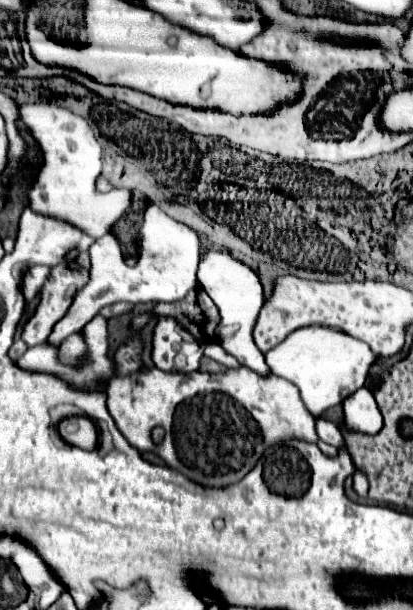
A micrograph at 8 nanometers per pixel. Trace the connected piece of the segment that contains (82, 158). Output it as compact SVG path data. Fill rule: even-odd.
M53 102L23 104L21 106L21 122L31 130L33 138L39 142L39 146L43 150L43 158L45 158L45 162L35 178L35 184L29 190L29 208L33 208L33 212L43 214L43 216L73 222L77 228L83 228L95 240L105 236L105 230L109 232L113 228L113 224L131 206L131 192L129 190L123 190L123 192L115 190L115 192L101 194L95 190L95 178L101 174L101 146L99 146L91 126L89 126L89 122L83 116L73 114L69 108L53 104Z

